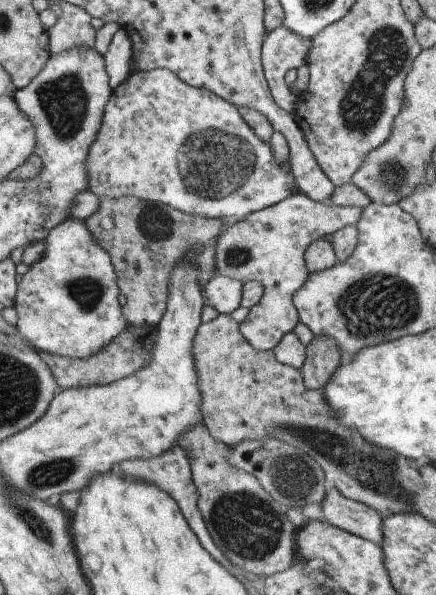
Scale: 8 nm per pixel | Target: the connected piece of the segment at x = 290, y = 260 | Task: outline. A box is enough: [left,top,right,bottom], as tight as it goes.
[217,191,363,351]

